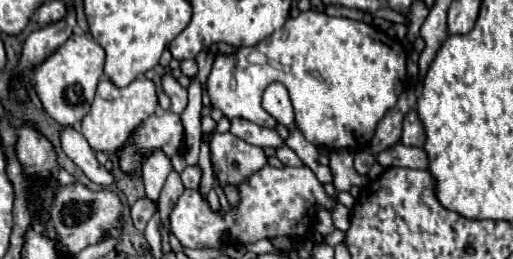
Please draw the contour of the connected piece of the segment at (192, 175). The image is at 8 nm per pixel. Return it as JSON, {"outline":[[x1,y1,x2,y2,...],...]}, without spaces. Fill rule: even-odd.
{"outline":[[185,167,185,171,181,173,183,185,187,189,199,189,199,179,201,179,201,169,199,167]]}

